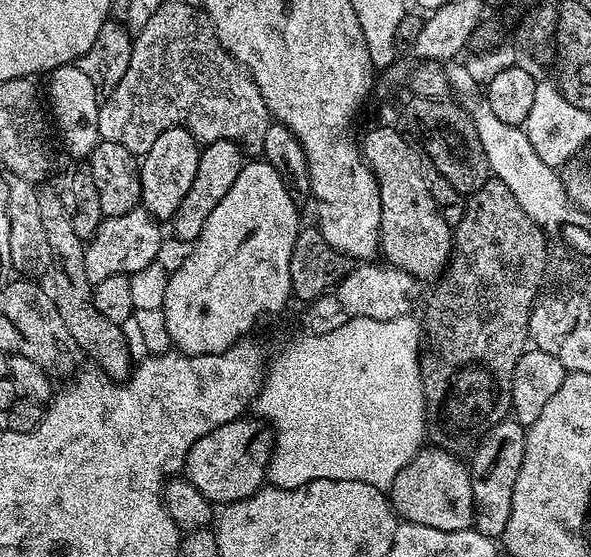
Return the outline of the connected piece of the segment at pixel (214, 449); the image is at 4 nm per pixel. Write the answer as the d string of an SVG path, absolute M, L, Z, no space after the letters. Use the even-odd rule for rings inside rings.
M249 420L223 423L223 427L203 435L203 439L199 439L199 443L187 451L183 470L185 480L218 506L224 507L233 501L247 499L266 484L269 458L273 456L273 430L264 420Z

